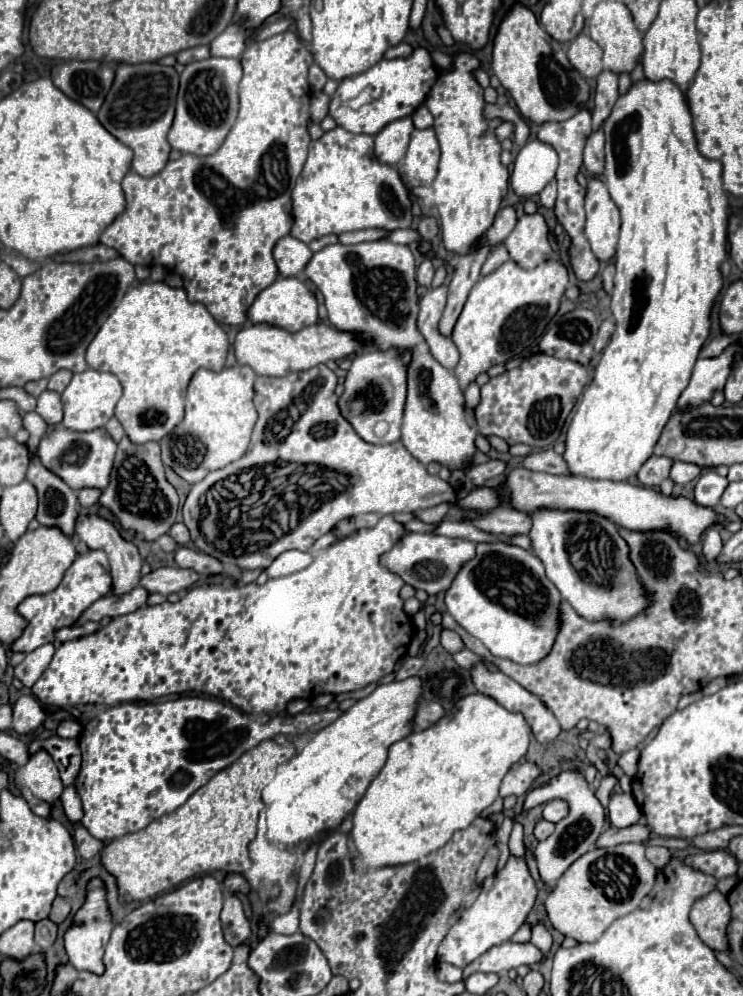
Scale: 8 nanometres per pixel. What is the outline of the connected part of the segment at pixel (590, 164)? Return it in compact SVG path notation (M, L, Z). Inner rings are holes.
M595 130L587 136L585 142L585 150L583 150L583 164L589 170L589 174L593 176L601 176L603 174L603 130Z

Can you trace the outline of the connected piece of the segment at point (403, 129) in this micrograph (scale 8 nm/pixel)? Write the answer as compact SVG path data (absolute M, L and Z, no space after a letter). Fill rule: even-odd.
M399 118L387 124L379 134L375 134L375 156L389 166L401 162L407 154L407 144L411 140L411 132L415 130L411 118Z

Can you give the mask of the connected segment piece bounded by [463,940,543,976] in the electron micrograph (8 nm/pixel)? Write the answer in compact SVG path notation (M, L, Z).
M503 942L499 946L493 946L491 950L487 950L483 956L479 956L475 962L471 962L463 976L469 976L473 972L495 972L495 974L503 974L509 972L513 968L519 968L521 964L535 964L543 958L541 950L537 946L533 946L531 942L519 944L519 942Z

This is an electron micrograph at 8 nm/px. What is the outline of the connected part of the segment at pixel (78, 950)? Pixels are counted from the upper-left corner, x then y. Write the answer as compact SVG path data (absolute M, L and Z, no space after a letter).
M91 878L89 884L87 884L85 902L75 912L73 924L65 932L65 950L67 950L69 962L77 970L89 970L89 972L101 974L103 972L103 952L105 952L105 946L109 942L113 926L115 924L113 924L113 918L111 918L107 896L105 896L105 884L103 884L101 878Z

